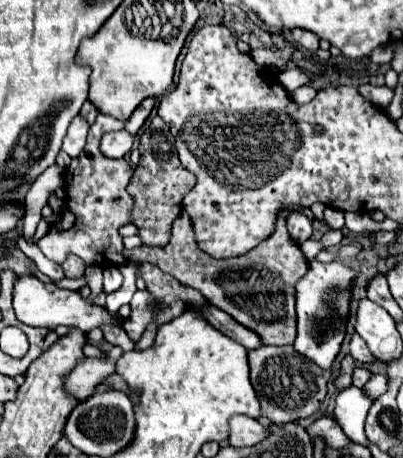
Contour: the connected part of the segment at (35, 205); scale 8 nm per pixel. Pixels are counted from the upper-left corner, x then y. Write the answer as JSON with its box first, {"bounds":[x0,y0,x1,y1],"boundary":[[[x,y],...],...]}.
{"bounds":[23,164,63,244],"boundary":[[[53,164],[47,168],[29,188],[25,196],[25,214],[23,214],[23,236],[29,244],[35,244],[33,236],[37,230],[37,224],[41,220],[41,210],[49,202],[51,194],[57,192],[57,188],[63,184],[63,168]]]}

